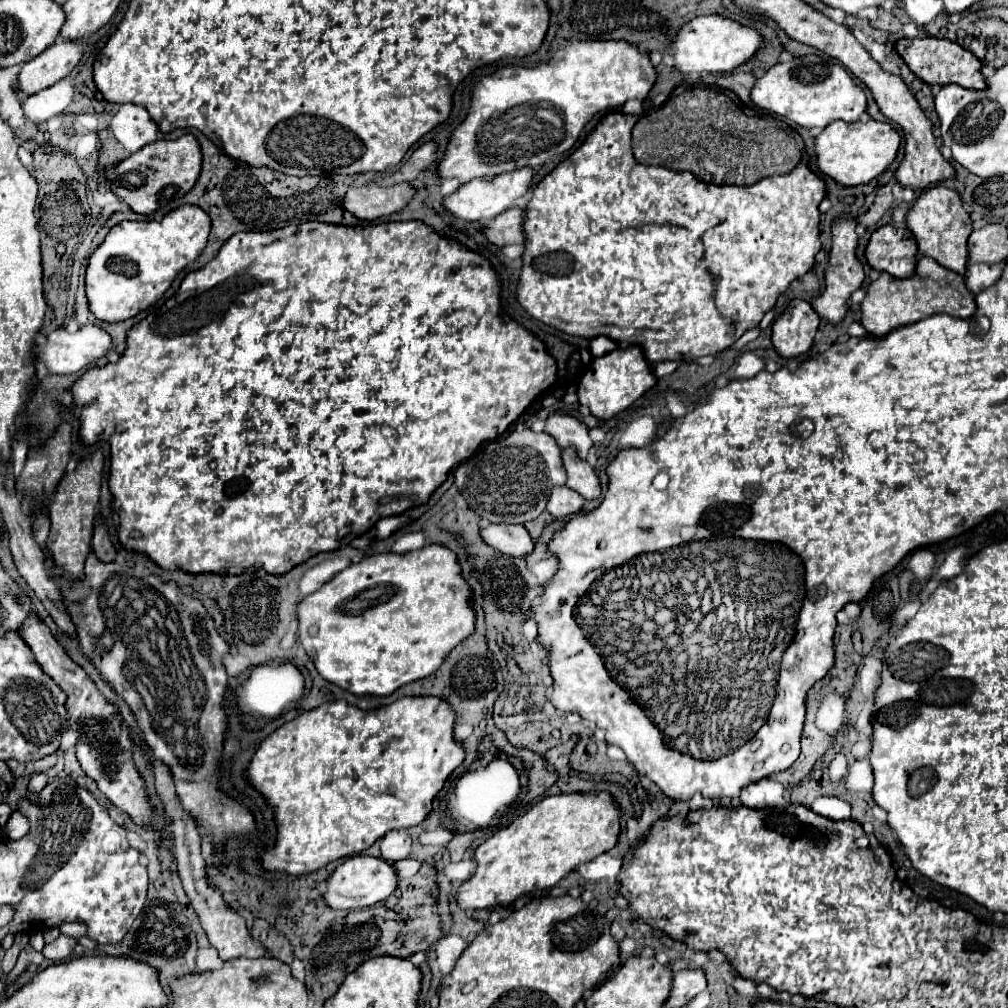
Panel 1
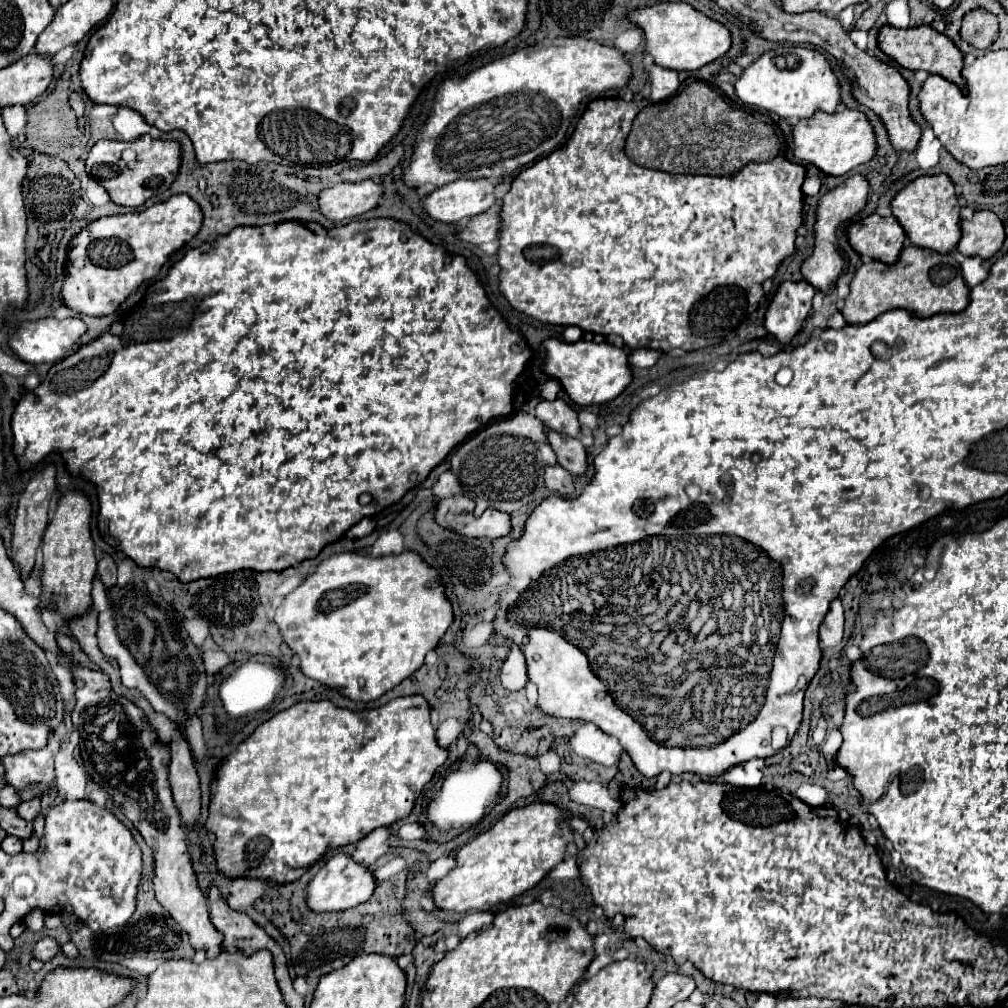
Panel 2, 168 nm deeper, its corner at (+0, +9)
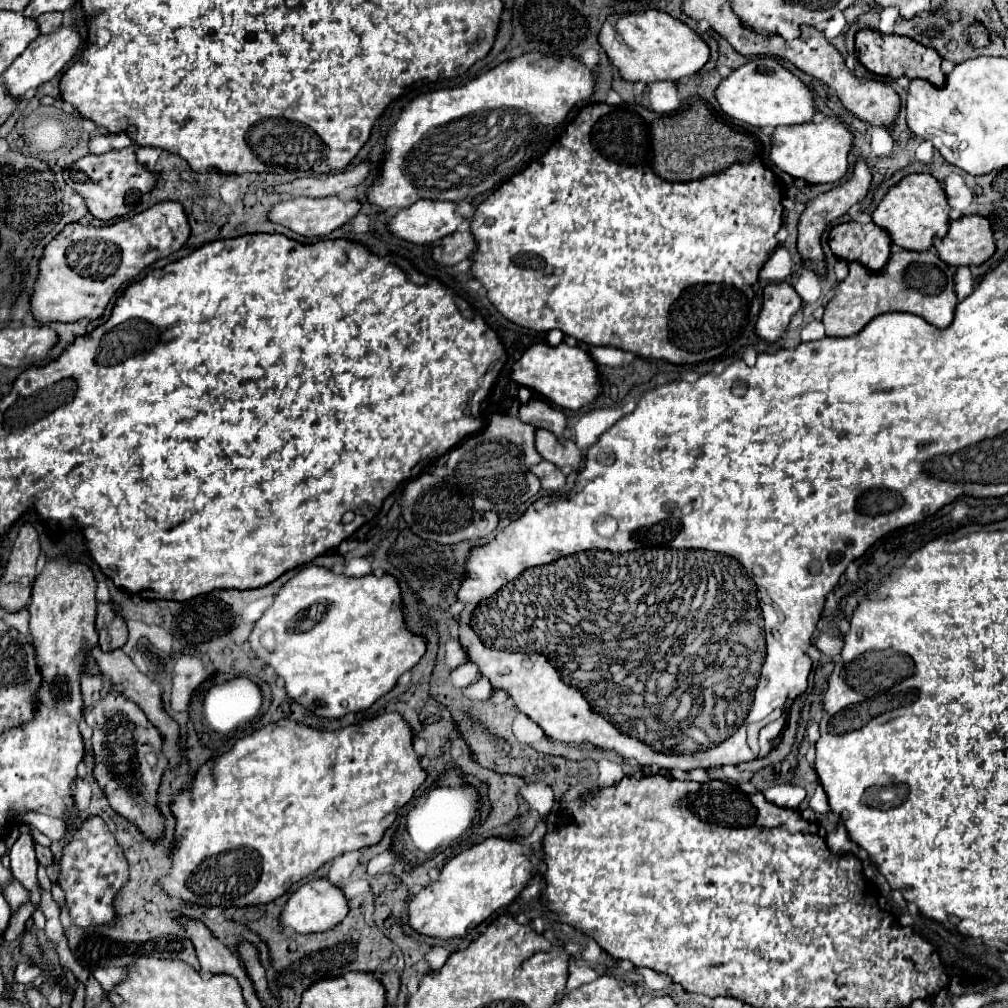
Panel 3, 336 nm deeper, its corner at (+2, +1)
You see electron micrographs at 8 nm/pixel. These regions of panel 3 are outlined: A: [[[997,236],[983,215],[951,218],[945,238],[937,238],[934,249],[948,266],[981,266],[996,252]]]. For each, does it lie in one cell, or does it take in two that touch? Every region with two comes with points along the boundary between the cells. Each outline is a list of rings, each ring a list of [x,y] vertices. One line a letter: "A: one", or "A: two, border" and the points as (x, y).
A: one

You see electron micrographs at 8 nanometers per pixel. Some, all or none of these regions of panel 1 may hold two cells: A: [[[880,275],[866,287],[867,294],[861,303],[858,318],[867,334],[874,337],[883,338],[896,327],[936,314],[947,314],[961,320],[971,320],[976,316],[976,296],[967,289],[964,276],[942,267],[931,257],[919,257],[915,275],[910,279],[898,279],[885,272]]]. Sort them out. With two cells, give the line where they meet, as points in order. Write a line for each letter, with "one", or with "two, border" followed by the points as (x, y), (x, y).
A: one

